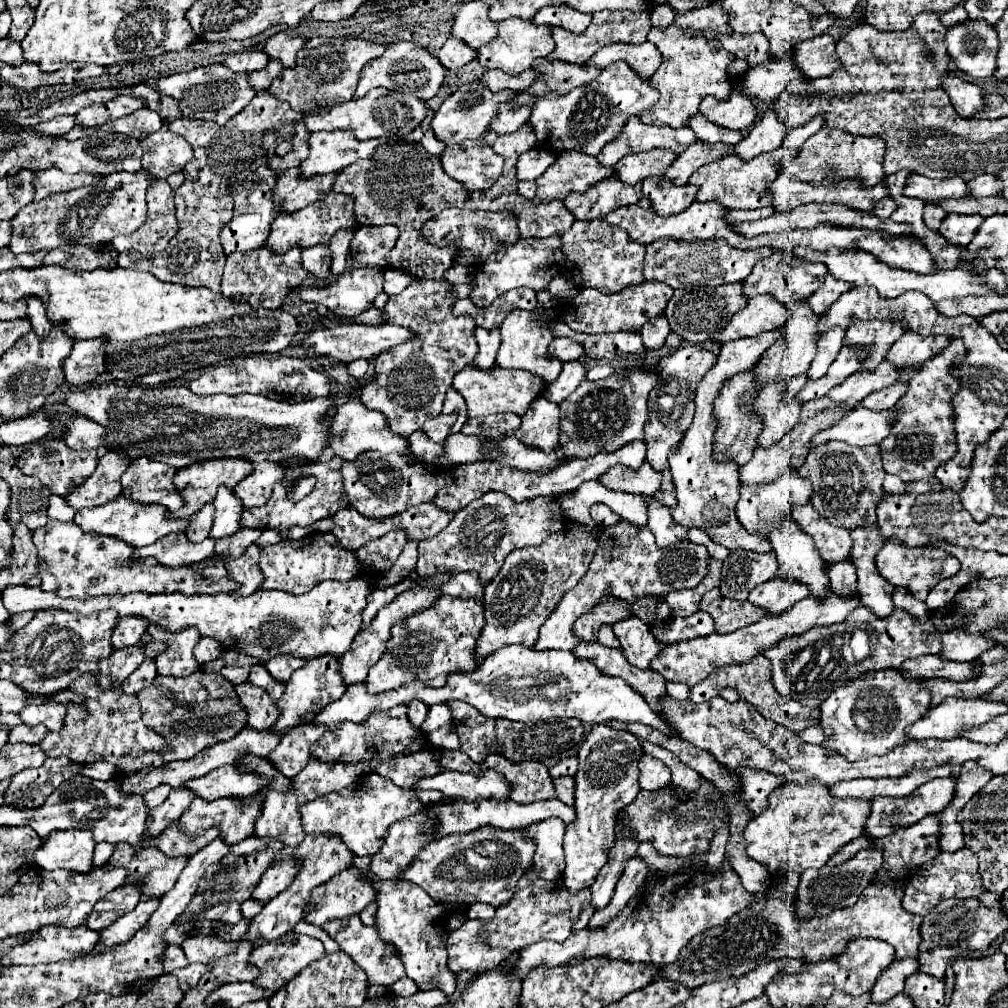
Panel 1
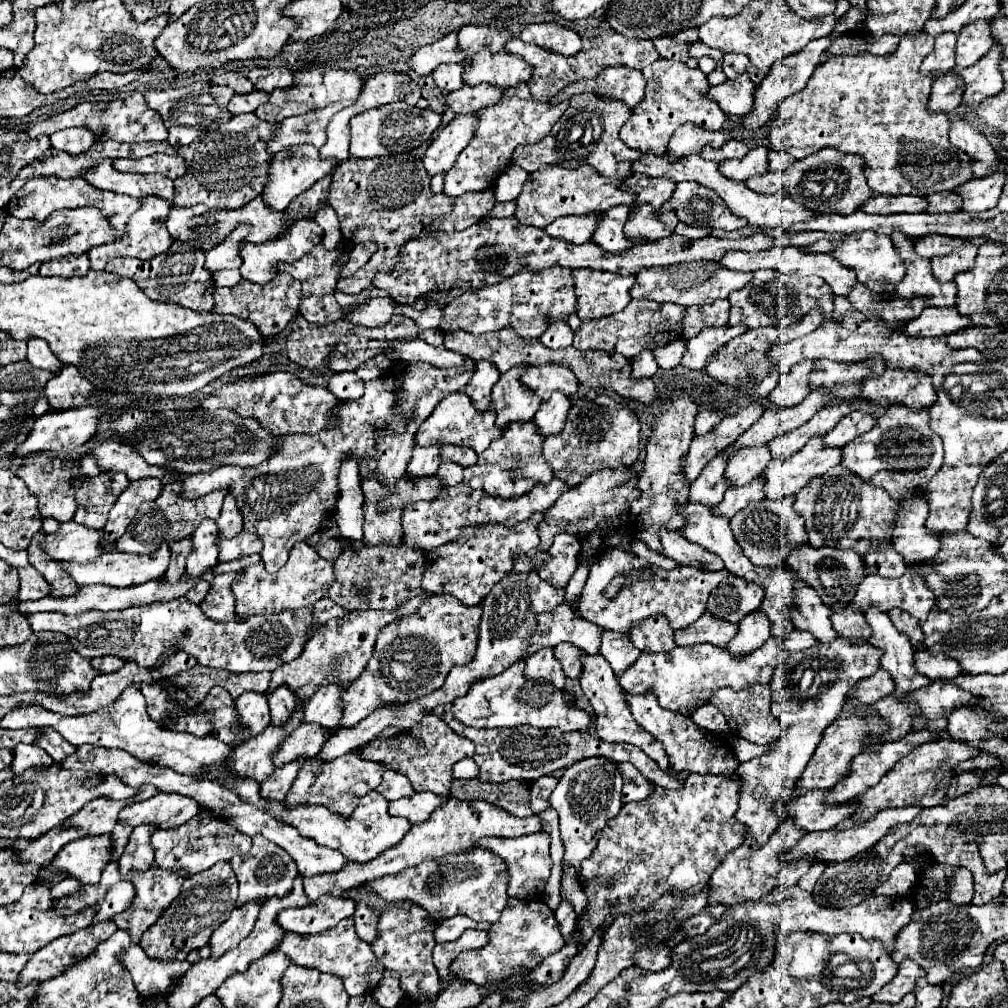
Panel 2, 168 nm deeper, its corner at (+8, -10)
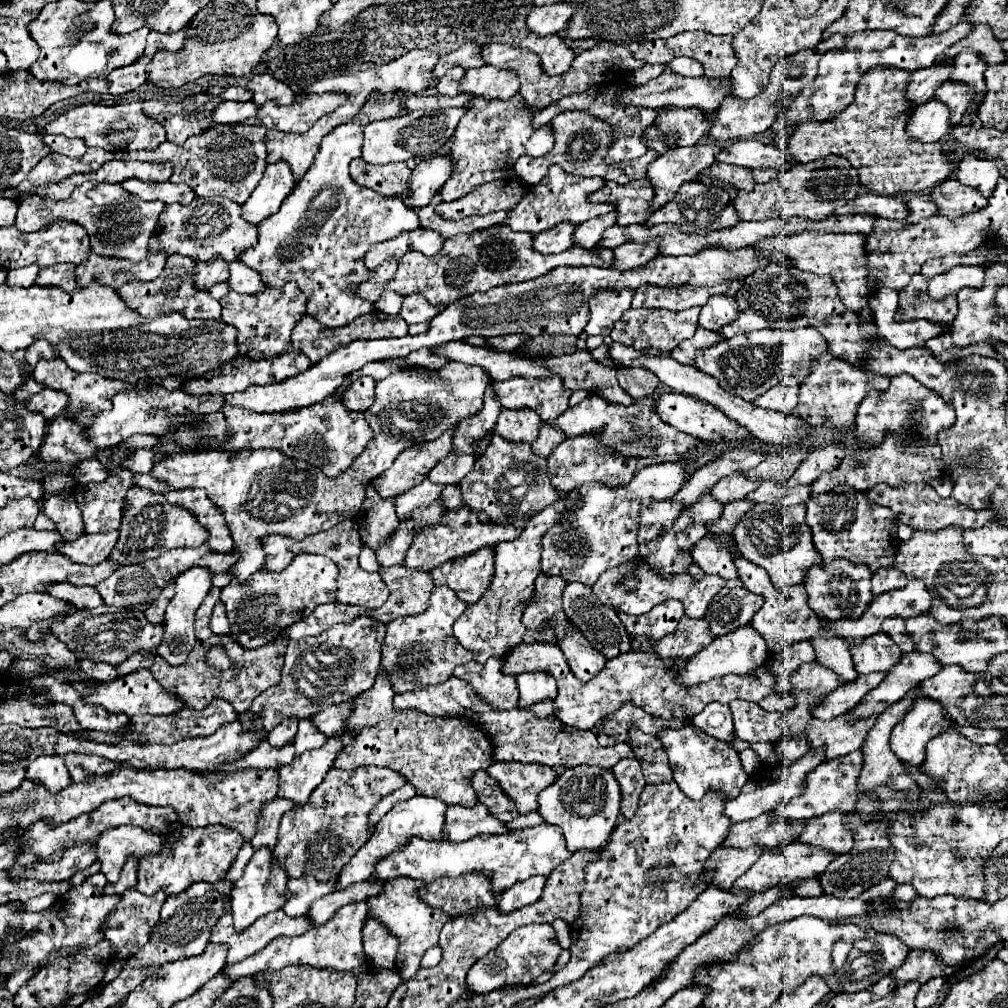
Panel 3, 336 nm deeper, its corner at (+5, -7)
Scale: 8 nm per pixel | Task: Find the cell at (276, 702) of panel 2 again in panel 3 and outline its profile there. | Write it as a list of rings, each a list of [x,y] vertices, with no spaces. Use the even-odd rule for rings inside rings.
[[[285,718],[285,722],[279,722],[267,736],[271,746],[283,746],[289,740],[293,740],[297,734],[297,720],[295,718]]]

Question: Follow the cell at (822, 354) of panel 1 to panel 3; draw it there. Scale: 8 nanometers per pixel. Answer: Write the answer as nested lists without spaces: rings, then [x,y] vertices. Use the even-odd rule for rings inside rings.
[[[791,374],[791,376],[785,376],[771,390],[761,394],[757,400],[753,400],[753,404],[767,410],[791,414],[791,410],[797,406],[797,394],[799,394],[799,378]]]

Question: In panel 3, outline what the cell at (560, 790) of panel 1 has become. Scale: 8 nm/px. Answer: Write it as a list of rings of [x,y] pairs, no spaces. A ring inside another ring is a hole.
[[[493,762],[487,774],[499,782],[521,814],[537,810],[539,792],[557,780],[557,772],[551,766],[523,762]]]

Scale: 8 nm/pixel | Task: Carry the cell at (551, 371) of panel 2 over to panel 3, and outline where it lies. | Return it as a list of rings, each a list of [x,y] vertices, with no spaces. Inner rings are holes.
[[[559,376],[549,378],[509,378],[497,382],[497,398],[505,408],[531,408],[541,420],[555,420],[569,408],[573,390],[565,388]]]

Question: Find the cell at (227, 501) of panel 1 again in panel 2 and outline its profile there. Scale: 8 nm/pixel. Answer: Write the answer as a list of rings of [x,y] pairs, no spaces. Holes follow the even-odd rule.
[[[202,521],[192,537],[192,553],[186,559],[186,579],[202,577],[218,563],[218,527],[214,521]]]

